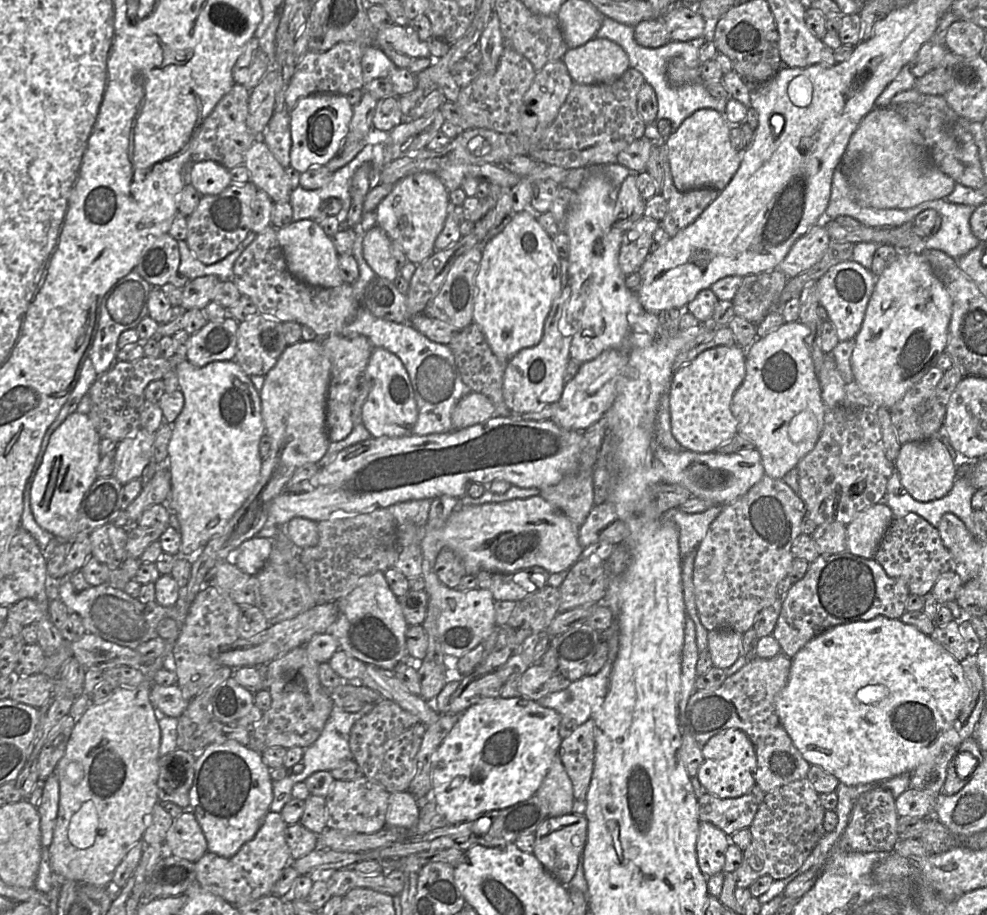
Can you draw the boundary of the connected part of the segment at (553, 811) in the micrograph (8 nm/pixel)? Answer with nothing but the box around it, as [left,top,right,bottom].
[535,755,575,817]

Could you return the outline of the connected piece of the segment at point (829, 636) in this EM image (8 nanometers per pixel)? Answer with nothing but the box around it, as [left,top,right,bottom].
[775,615,969,786]

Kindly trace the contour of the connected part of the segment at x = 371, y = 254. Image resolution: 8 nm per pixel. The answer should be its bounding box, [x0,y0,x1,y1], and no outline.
[363,225,399,283]

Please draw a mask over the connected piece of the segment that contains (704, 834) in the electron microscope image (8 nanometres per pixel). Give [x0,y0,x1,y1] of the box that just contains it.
[696,822,730,876]

